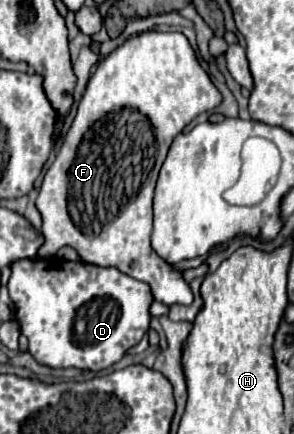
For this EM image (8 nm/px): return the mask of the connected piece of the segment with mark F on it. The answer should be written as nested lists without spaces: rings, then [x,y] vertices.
[[[178,31],[140,33],[102,59],[36,199],[44,221],[44,245],[38,255],[52,257],[60,247],[70,245],[84,263],[116,267],[148,283],[154,299],[164,305],[192,305],[188,283],[150,247],[152,195],[172,139],[196,115],[214,109],[220,101],[220,91]]]

